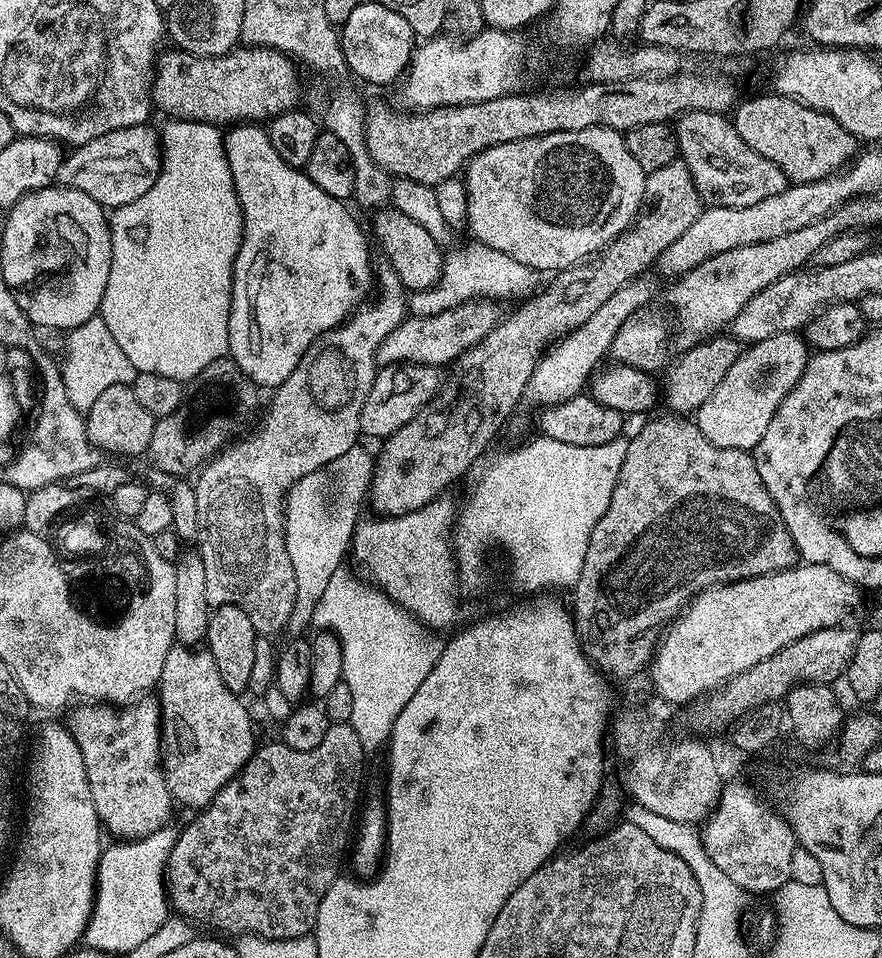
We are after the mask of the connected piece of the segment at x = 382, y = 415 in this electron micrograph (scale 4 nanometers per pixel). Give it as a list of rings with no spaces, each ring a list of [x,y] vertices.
[[[398,364],[381,367],[375,376],[374,385],[367,394],[366,406],[359,419],[361,433],[367,437],[385,440],[416,416],[424,404],[436,396],[442,384],[437,367],[429,364]]]

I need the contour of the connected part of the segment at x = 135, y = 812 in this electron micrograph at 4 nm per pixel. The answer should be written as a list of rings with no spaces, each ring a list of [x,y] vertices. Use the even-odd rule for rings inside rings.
[[[140,698],[131,704],[123,706],[84,706],[84,709],[76,716],[76,728],[73,729],[73,736],[82,750],[82,762],[86,766],[86,778],[90,782],[90,798],[94,802],[94,810],[98,814],[103,831],[112,835],[112,838],[119,838],[121,841],[141,840],[143,836],[154,834],[154,830],[165,827],[169,823],[168,815],[174,809],[174,801],[168,783],[164,777],[166,768],[162,763],[162,752],[160,756],[160,736],[162,737],[162,721],[160,718],[160,705],[155,699]]]

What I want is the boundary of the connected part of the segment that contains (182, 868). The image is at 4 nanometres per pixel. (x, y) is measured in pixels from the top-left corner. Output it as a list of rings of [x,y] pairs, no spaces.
[[[347,722],[329,723],[326,738],[315,750],[290,750],[283,742],[276,744],[261,743],[250,759],[244,763],[244,768],[222,790],[218,790],[209,804],[199,809],[196,816],[183,829],[179,829],[174,850],[170,850],[168,867],[166,869],[166,887],[171,911],[177,917],[183,918],[193,925],[205,924],[208,928],[217,928],[220,932],[229,932],[232,938],[241,936],[265,936],[271,940],[289,940],[302,938],[315,929],[318,918],[318,906],[322,906],[322,898],[326,898],[326,890],[341,875],[340,859],[345,859],[343,848],[349,847],[354,836],[354,825],[358,820],[358,805],[360,800],[360,783],[364,780],[364,759],[366,753],[362,742],[358,742],[358,734],[354,734],[352,725]]]

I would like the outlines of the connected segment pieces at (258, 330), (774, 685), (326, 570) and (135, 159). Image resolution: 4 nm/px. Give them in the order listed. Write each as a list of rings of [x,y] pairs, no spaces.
[[[241,122],[229,127],[224,132],[224,149],[226,158],[230,162],[230,172],[234,178],[235,190],[240,198],[240,205],[244,211],[244,229],[242,230],[242,242],[238,246],[238,254],[232,271],[232,309],[230,310],[230,322],[228,323],[228,355],[233,362],[250,378],[261,390],[274,390],[290,374],[294,374],[298,362],[306,354],[308,347],[331,328],[337,328],[344,323],[361,304],[369,299],[374,288],[374,263],[368,253],[368,240],[360,229],[358,221],[352,217],[349,205],[345,201],[326,194],[326,190],[318,190],[314,182],[310,182],[307,171],[290,166],[278,158],[278,150],[274,150],[274,142],[270,142],[267,127],[256,122]]]
[[[844,627],[823,628],[798,638],[798,642],[790,642],[790,646],[778,650],[778,654],[770,654],[770,658],[758,662],[758,666],[750,666],[750,670],[727,680],[716,691],[709,692],[707,696],[695,701],[687,709],[689,718],[704,732],[712,732],[715,728],[728,730],[737,720],[758,706],[783,701],[788,691],[799,684],[835,685],[835,680],[839,676],[841,679],[847,673],[861,637],[859,631]]]
[[[357,446],[332,461],[327,471],[302,478],[288,491],[284,502],[284,537],[290,566],[294,566],[294,582],[298,582],[296,609],[288,619],[289,633],[303,633],[300,631],[312,624],[312,611],[318,606],[318,598],[322,598],[322,590],[326,590],[334,570],[345,563],[352,547],[352,532],[362,516],[360,503],[370,496],[373,471],[373,453]]]
[[[148,124],[126,126],[126,130],[114,130],[73,147],[60,164],[56,180],[74,190],[82,190],[82,194],[94,198],[106,210],[121,208],[134,202],[134,198],[142,198],[154,186],[160,173],[161,155],[157,129]]]

